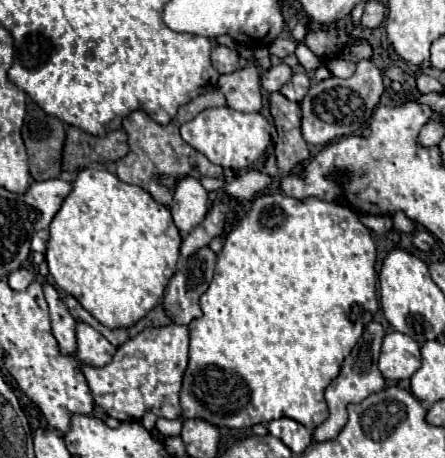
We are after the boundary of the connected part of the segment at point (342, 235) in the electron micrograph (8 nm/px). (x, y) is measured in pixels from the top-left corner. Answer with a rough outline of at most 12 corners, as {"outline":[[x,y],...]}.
{"outline":[[258,196],[188,324],[176,420],[328,418],[376,310],[354,212]]}

